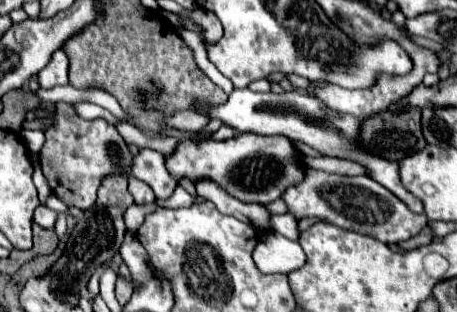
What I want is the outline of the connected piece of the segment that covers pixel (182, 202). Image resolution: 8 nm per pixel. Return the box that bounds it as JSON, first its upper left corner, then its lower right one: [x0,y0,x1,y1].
[154,185,196,209]

